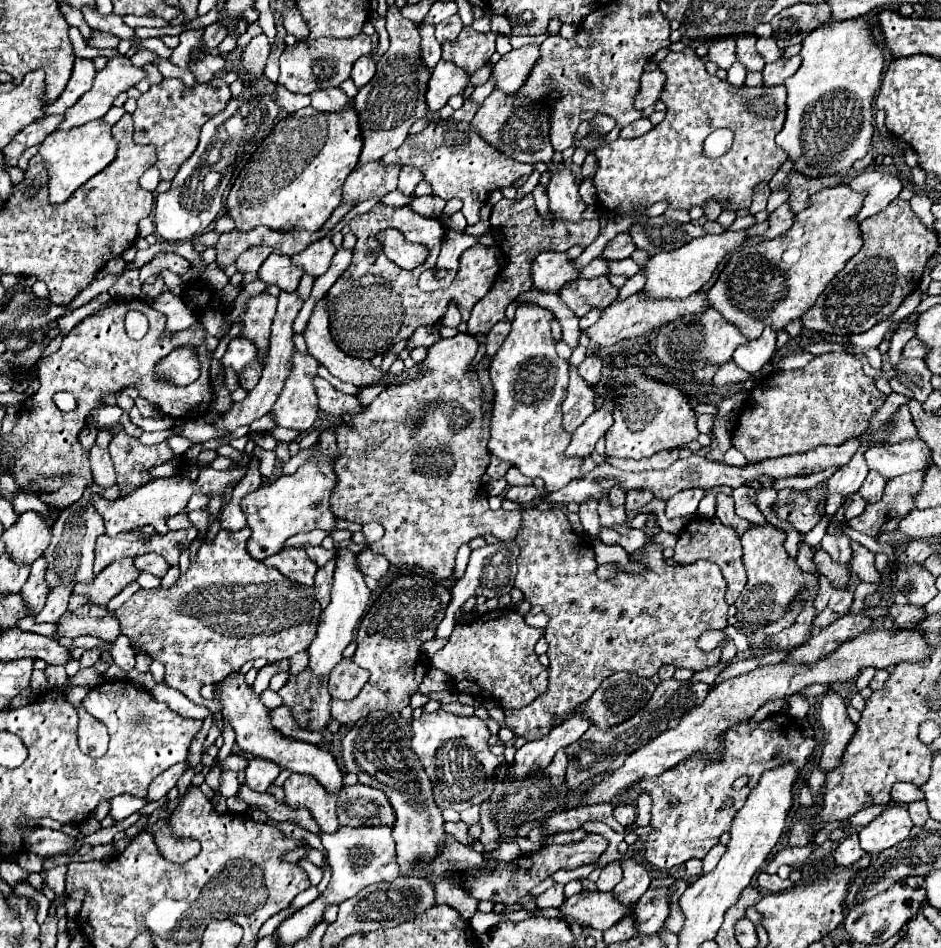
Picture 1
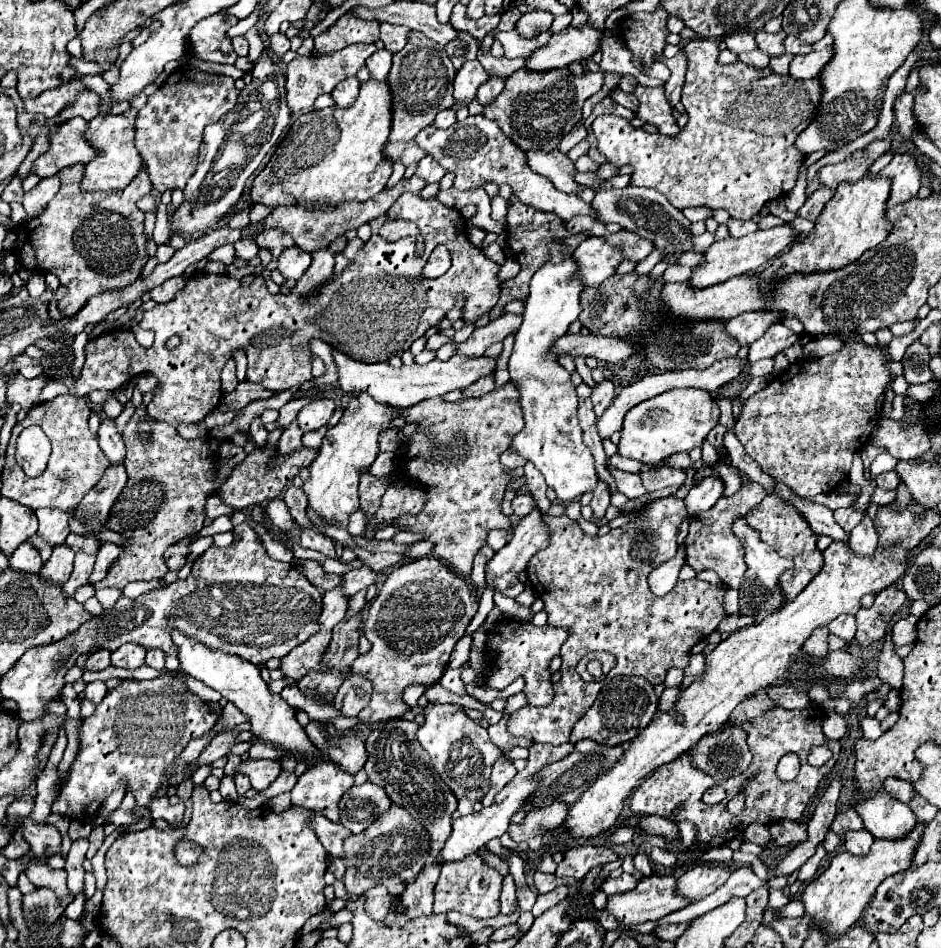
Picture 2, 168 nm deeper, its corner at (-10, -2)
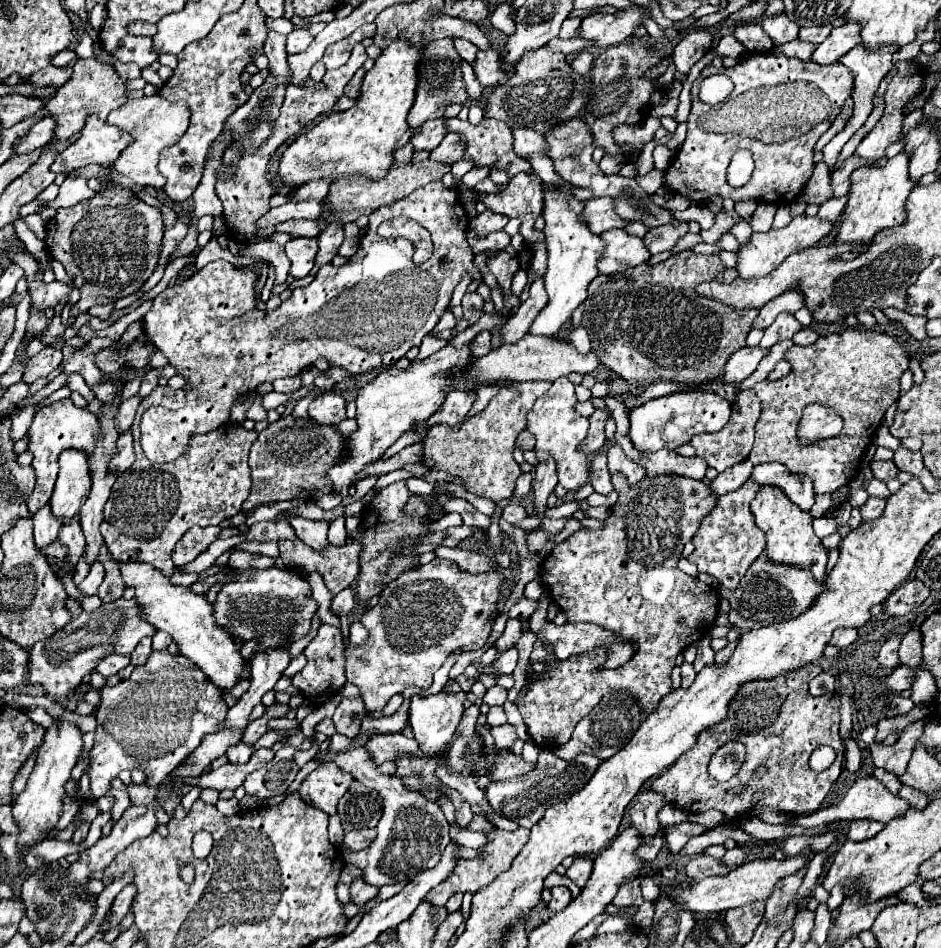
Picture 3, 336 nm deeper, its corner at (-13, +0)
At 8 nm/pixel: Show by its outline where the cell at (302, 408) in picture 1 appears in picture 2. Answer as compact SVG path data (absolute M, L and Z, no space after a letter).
M317 399L317 401L309 403L307 407L303 407L299 411L297 421L299 421L303 431L315 431L315 429L319 429L319 427L329 423L333 411L335 411L335 401L331 401L331 399Z

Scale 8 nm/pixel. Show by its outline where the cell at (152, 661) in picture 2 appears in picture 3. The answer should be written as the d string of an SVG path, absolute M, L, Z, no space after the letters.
M158 631L158 633L152 637L152 649L154 649L154 651L164 651L170 643L172 643L172 637L170 637L166 631Z

